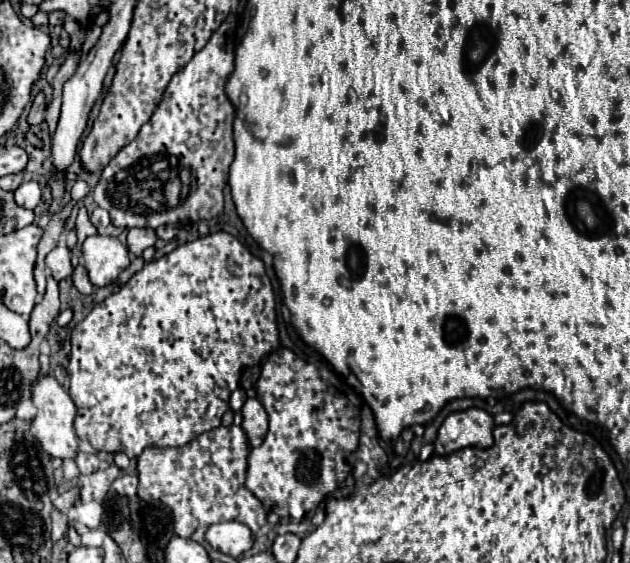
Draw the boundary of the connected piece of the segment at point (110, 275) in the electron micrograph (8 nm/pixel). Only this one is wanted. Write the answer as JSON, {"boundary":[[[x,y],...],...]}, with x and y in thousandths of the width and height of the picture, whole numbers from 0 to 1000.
{"boundary":[[[146,417],[130,432],[133,474],[140,478],[149,510],[165,510],[184,499],[184,492],[206,471],[203,439],[184,421]]]}

